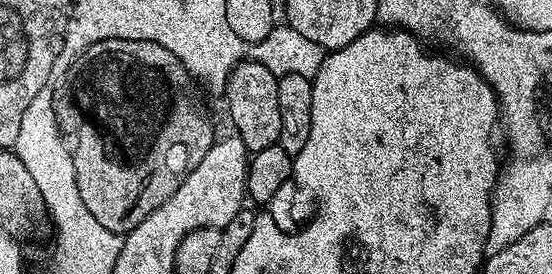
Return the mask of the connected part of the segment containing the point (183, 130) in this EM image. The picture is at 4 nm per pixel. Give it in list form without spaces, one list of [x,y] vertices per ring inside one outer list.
[[[110,38],[90,46],[54,83],[53,112],[71,150],[77,172],[77,192],[81,192],[81,200],[85,200],[89,216],[93,216],[101,228],[124,236],[137,228],[149,212],[157,212],[157,208],[177,192],[187,171],[198,164],[217,140],[210,120],[195,107],[187,82],[187,70],[169,48],[145,40]]]

